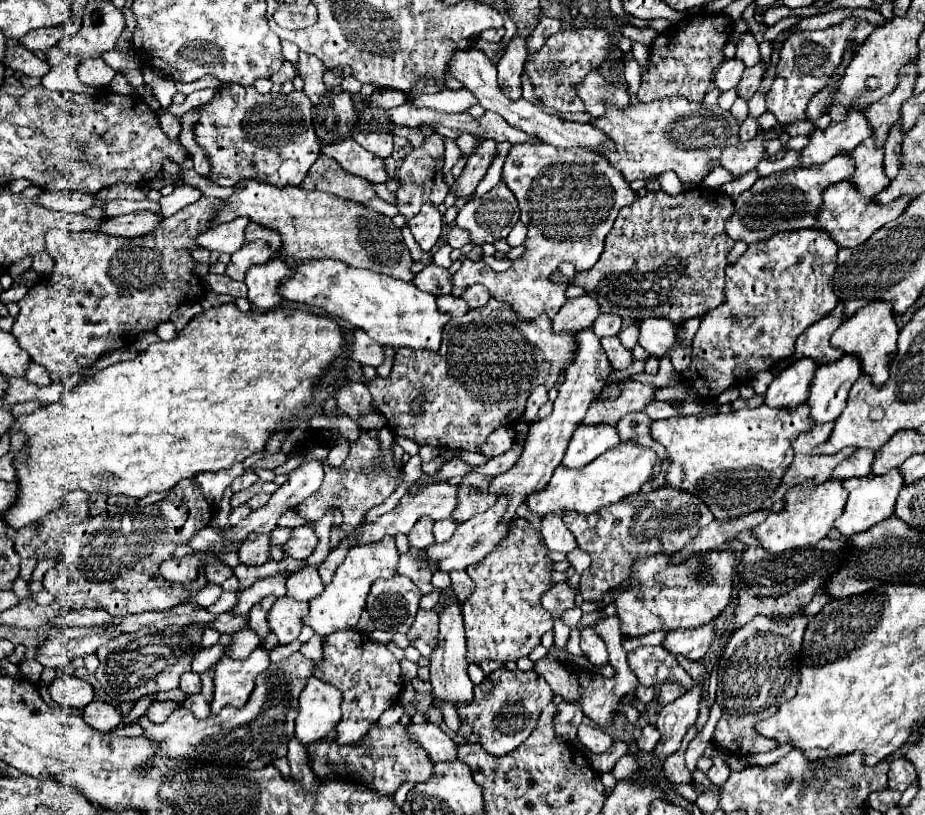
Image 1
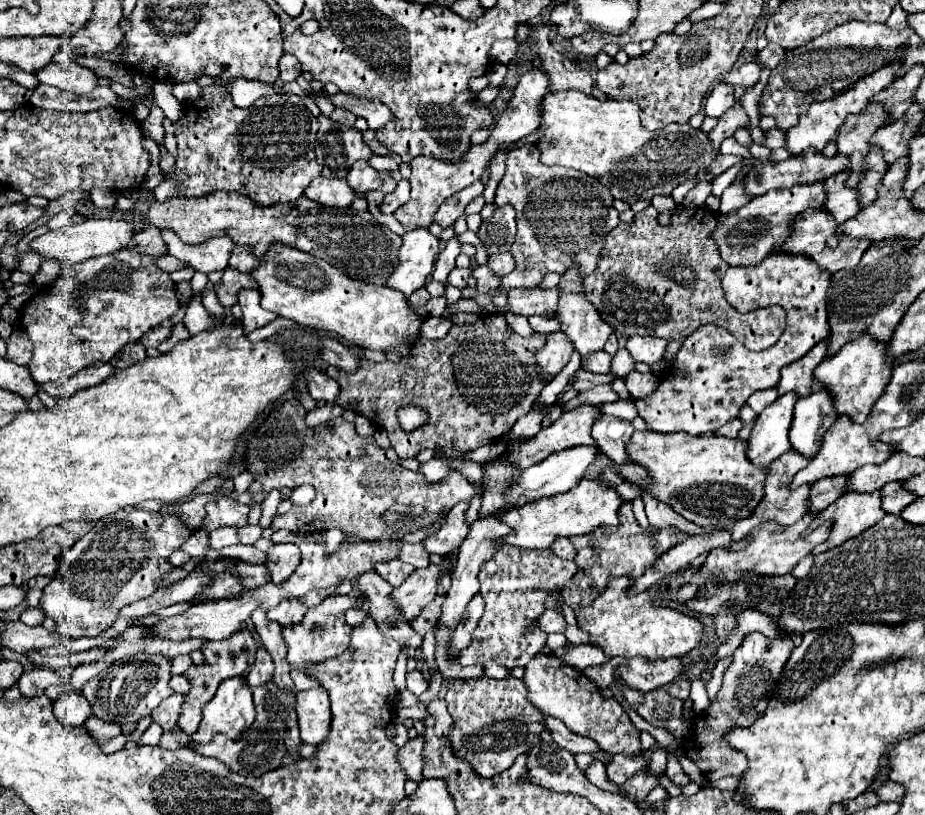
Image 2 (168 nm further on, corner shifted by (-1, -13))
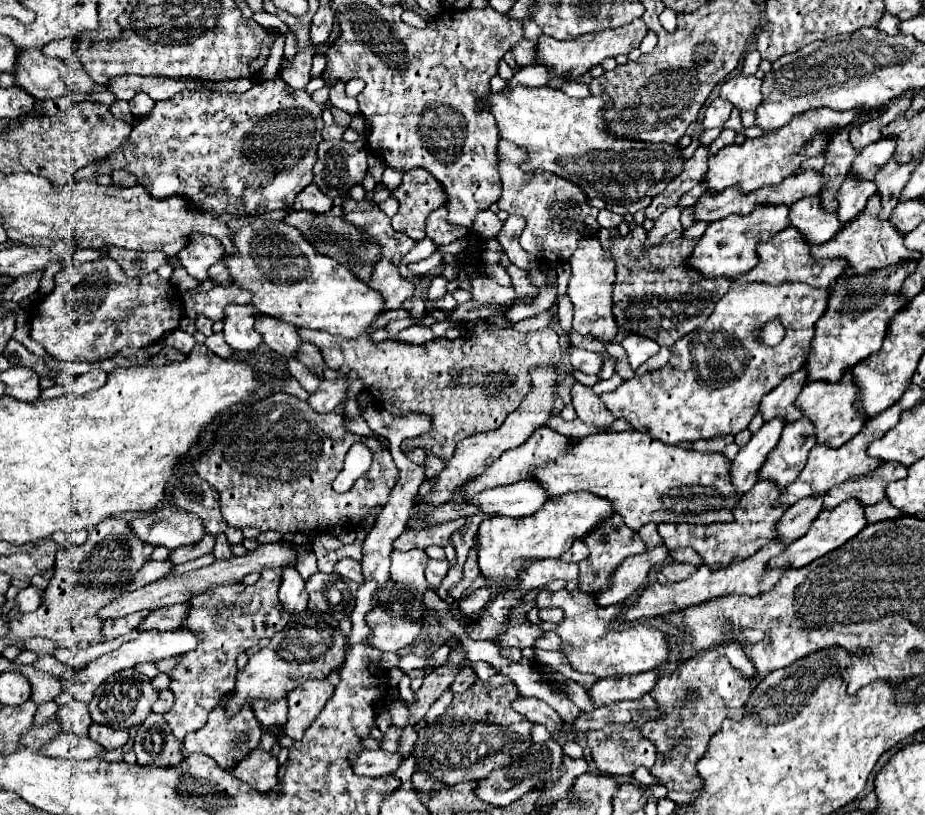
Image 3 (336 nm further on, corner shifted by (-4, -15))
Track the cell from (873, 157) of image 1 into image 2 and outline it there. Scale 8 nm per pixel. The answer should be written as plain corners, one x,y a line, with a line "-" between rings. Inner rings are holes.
848,170
834,174
832,178
826,180
826,188
828,188
828,200
824,204
824,208
838,220
838,224
844,224
848,218
856,216
860,208
860,190
844,186
844,182
848,180

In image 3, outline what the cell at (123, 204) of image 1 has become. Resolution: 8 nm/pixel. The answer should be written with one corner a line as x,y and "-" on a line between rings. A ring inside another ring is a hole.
191,236
191,240
187,242
187,248
183,248
177,258
181,260
183,268
197,278
199,282
207,280
207,270
209,266
215,264
215,260
221,260
223,256
223,246
219,244
219,240
215,240
213,236

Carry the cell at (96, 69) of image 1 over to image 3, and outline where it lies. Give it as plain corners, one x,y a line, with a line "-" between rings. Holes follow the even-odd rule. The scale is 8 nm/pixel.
21,50
15,62
15,84
37,100
69,94
65,76
69,68
59,58
47,58
41,50

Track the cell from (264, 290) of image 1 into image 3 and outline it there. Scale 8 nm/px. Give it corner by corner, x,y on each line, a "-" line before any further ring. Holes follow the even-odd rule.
229,304
225,312
225,342
233,350
255,350
261,344
261,334
253,330
255,324
255,308
251,304
239,306
239,304

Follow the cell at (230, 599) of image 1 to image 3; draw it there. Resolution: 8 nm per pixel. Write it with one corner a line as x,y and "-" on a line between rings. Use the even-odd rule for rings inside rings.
51,655
41,656
36,662
33,663
33,666
38,670
50,673
60,679
69,678
71,673
76,674
79,672
79,670
73,670
73,668
69,668
69,666
60,663

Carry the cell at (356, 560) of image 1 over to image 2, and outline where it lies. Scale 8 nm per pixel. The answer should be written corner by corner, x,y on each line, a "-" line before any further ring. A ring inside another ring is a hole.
352,590
350,594
332,594
328,596
322,604
308,608
308,612
304,614
304,620
300,624
296,624
294,628
284,628
284,640
288,644
288,662
294,664
296,668
304,670
304,666
308,662
322,662
324,658
332,658
342,654
348,644
350,644
350,636
352,636
352,628
346,624
344,612
354,608
358,601
364,600
364,594
360,594
360,590

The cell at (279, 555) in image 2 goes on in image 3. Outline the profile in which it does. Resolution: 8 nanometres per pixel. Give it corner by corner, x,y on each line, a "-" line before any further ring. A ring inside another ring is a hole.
271,568
261,572
261,580
245,586
241,582
209,588
201,596
191,596
187,600
187,620
183,628
191,628
199,636
199,644
193,652
181,656
177,666
169,672
169,690
175,696
173,708
165,714
175,738
183,740
185,734
203,728
209,712
219,704
223,694
229,694
235,686
235,658
241,652
253,648
261,638
269,638
283,630
295,612
285,612
279,604
277,590
281,584
283,568

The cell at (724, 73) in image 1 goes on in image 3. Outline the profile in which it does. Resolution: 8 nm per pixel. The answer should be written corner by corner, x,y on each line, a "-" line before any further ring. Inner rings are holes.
715,98
707,108
705,108
705,114
703,114
703,128
709,130
709,128
721,128
727,120
729,120
729,114
733,110
733,104
729,104
727,100
723,98

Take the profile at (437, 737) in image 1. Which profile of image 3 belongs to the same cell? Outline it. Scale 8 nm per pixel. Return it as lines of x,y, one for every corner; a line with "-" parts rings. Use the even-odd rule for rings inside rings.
363,750
351,764
355,764
355,772
359,776
385,776
385,774
395,774
395,770
401,766
403,758
399,752
391,754
385,750

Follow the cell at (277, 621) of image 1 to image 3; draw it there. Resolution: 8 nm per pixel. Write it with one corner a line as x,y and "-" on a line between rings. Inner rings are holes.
285,568
279,586
279,600
287,610
303,612
307,610
307,590
305,580
299,576
295,568

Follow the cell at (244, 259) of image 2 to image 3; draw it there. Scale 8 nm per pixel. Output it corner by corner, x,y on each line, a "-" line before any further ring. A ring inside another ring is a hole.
217,262
209,268
209,278
215,282
215,284
223,284
223,286
229,286
231,284
231,278
227,274
227,268
223,262

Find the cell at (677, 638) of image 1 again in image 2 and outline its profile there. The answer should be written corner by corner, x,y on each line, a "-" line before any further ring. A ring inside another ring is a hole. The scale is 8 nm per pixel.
630,658
626,664
614,670
614,678
624,680
630,688
650,692
670,684
680,676
684,664
680,658
666,658
660,662
644,662
644,658

